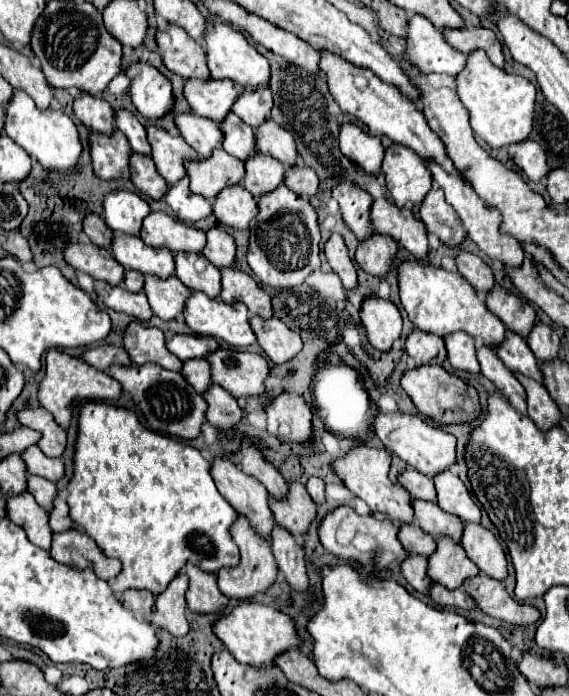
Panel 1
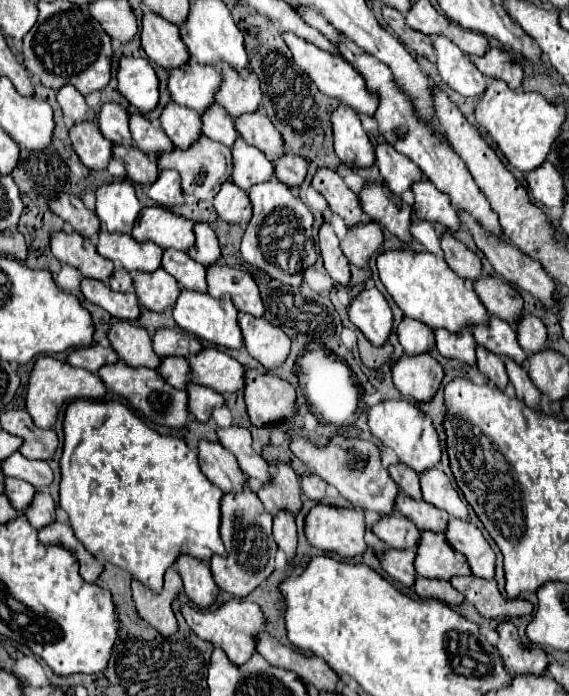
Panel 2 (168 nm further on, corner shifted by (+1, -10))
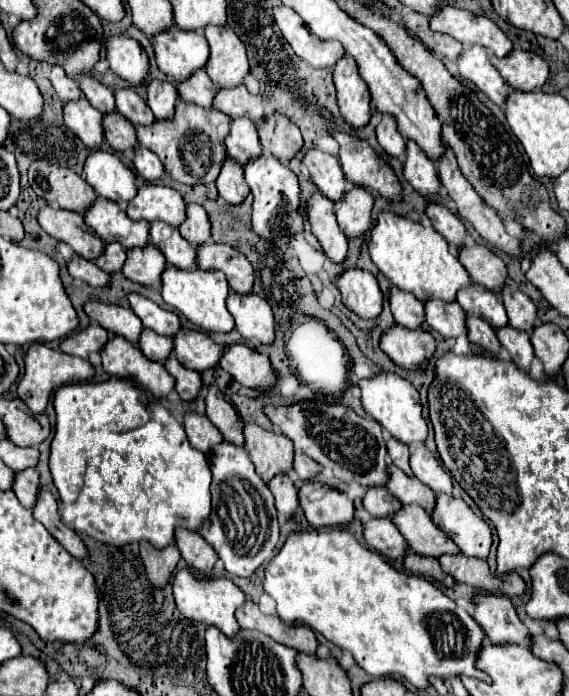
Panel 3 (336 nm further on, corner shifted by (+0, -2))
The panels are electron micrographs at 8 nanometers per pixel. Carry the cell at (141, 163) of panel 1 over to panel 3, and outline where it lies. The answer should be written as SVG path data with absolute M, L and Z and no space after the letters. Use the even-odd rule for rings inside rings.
M120 113L104 115L104 137L108 145L114 151L136 151L138 147L138 137L136 137L136 127L128 123Z

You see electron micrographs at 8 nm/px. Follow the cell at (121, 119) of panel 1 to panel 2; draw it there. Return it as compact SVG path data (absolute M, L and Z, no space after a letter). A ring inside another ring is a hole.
M103 103L97 111L97 125L101 133L119 145L133 145L129 131L129 113L117 103Z

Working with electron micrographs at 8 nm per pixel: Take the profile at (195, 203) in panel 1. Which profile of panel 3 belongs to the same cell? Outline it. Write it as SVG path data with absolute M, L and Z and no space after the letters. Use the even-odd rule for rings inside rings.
M142 145L134 151L134 167L136 167L136 173L142 175L144 181L150 181L150 183L158 181L166 171L162 161Z

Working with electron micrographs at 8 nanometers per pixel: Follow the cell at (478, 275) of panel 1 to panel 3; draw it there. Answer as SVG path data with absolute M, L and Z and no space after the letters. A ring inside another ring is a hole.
M430 203L426 207L426 215L428 219L432 221L434 229L448 241L448 245L454 245L456 249L464 245L464 239L466 239L466 227L464 223L454 215L450 213L446 207L442 205L436 205L436 203Z

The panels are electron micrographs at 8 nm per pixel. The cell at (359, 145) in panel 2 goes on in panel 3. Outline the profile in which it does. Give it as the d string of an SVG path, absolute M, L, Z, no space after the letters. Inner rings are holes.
M344 55L334 67L334 85L336 101L340 107L342 119L352 125L356 131L364 129L370 121L370 99L368 87L358 75L356 61L350 55Z

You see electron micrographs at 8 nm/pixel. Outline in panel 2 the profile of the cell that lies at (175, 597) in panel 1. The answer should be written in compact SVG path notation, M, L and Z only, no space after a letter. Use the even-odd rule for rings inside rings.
M169 567L165 575L165 585L159 593L151 593L151 589L143 587L137 579L133 579L131 589L139 615L163 635L173 635L177 631L177 621L171 611L171 603L183 589L183 581L175 567Z

